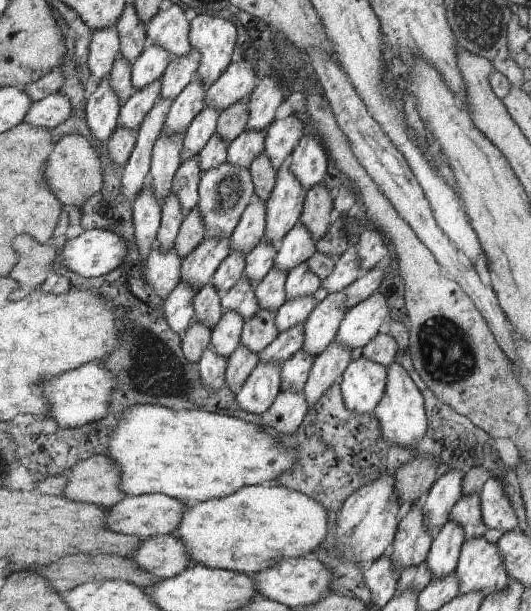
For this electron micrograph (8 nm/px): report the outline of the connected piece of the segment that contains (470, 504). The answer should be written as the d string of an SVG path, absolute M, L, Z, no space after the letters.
M480 492L463 495L452 508L449 517L454 523L460 523L464 527L466 539L480 537L487 531L487 527L482 521Z

